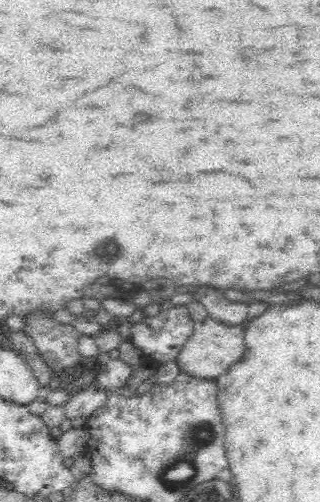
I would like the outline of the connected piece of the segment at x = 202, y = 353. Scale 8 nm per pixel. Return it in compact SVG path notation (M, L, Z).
M207 316L202 323L197 324L193 334L178 354L177 363L180 370L204 379L215 379L217 375L242 359L246 351L245 331L244 324L229 324Z

